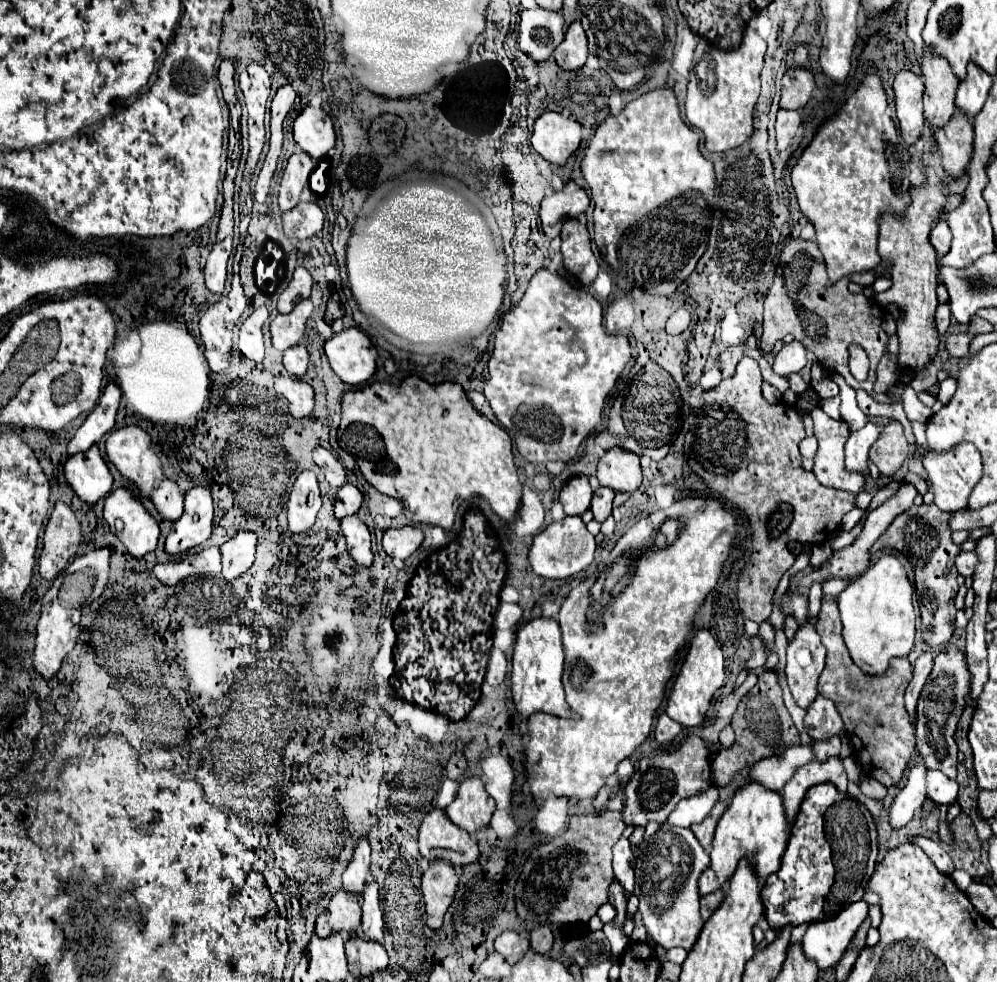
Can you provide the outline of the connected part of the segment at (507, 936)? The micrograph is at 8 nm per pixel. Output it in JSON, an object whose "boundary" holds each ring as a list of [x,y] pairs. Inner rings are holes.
{"boundary":[[[503,932],[495,938],[495,950],[507,960],[507,964],[517,964],[529,950],[529,938],[519,932]]]}

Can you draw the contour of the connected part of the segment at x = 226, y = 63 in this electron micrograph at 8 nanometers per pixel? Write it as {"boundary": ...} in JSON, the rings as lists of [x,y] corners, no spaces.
{"boundary":[[[227,58],[221,62],[219,66],[219,82],[223,88],[223,98],[227,104],[235,104],[237,96],[235,96],[235,82],[233,82],[233,74],[235,74],[235,64]]]}

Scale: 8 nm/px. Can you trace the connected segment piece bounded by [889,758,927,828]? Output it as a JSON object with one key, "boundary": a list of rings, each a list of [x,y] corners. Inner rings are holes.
{"boundary":[[[919,758],[909,772],[909,782],[905,784],[905,788],[899,792],[899,796],[893,800],[889,808],[891,826],[901,828],[909,824],[925,800],[927,800],[927,766],[923,758]]]}

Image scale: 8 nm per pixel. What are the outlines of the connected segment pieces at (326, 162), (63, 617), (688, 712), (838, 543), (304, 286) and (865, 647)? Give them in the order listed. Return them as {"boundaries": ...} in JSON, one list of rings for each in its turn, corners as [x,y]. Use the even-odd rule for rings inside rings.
{"boundaries":[[[[323,158],[321,160],[315,160],[317,166],[309,177],[309,186],[317,195],[323,195],[328,188],[328,182],[326,178],[327,170],[331,167],[329,158]]],[[[63,576],[59,580],[53,580],[51,588],[47,590],[41,606],[41,618],[37,622],[37,638],[35,638],[35,650],[33,650],[33,664],[37,672],[45,678],[51,678],[53,674],[59,672],[59,666],[63,658],[79,644],[79,620],[81,620],[81,608],[69,608],[63,606],[59,600],[59,590],[63,584]]],[[[705,628],[697,630],[687,648],[681,672],[679,672],[679,676],[669,692],[669,698],[667,698],[665,712],[675,720],[671,720],[667,714],[661,714],[655,724],[655,738],[659,742],[669,742],[681,732],[681,726],[699,726],[705,720],[705,714],[709,710],[713,694],[723,686],[723,680],[725,680],[725,658],[723,658],[717,638]]],[[[868,509],[865,510],[861,519],[852,530],[850,531],[839,530],[835,534],[835,536],[830,542],[830,546],[833,551],[841,550],[843,547],[846,547],[847,545],[851,544],[856,538],[856,536],[858,536],[861,533],[863,524],[865,523],[867,518],[867,511]]],[[[303,266],[295,268],[293,280],[291,280],[289,286],[285,288],[285,292],[279,296],[277,310],[279,310],[281,314],[291,312],[291,308],[293,308],[299,300],[309,298],[309,294],[311,294],[311,286],[313,286],[313,278],[311,278],[309,270],[303,268]]],[[[883,554],[873,566],[855,578],[839,596],[843,638],[855,664],[867,674],[883,674],[891,658],[907,656],[913,648],[917,614],[913,606],[913,582],[893,554]]]]}

